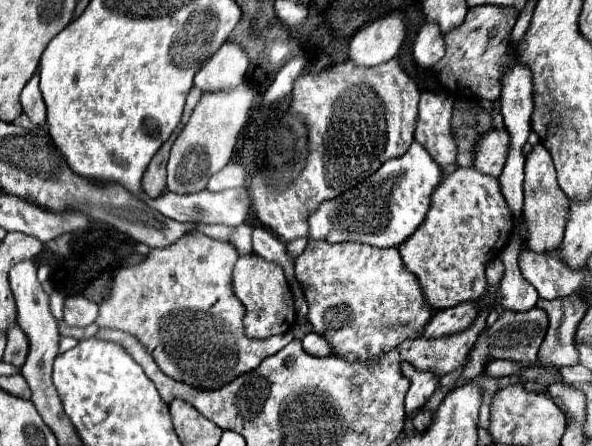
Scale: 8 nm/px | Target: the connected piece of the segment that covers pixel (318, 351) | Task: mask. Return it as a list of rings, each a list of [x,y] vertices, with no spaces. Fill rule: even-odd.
[[[309,333],[305,339],[303,339],[303,349],[311,355],[317,355],[317,357],[325,357],[325,355],[331,355],[333,347],[325,341],[325,337],[321,337],[319,333]]]

